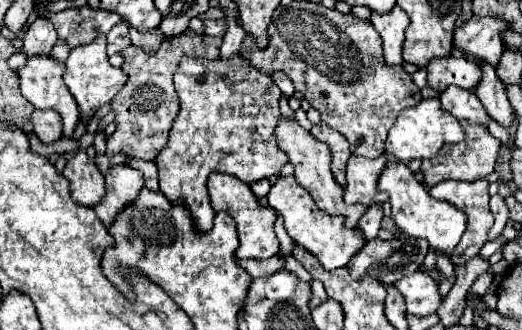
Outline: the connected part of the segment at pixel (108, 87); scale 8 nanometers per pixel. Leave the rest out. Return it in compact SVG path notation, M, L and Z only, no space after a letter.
M100 35L100 39L96 39L94 43L82 45L78 49L70 51L70 57L66 59L66 73L64 73L64 83L68 87L68 91L72 93L72 97L76 99L78 111L80 111L80 121L84 125L90 123L90 119L94 117L94 113L110 103L118 91L126 85L128 75L122 69L116 69L108 63L108 55L106 55L106 35Z

